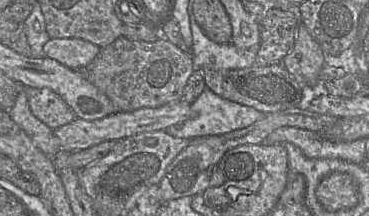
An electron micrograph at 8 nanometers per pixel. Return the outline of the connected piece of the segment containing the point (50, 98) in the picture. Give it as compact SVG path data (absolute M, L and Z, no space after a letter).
M24 87L32 114L51 129L71 123L77 115L69 105L49 88Z

